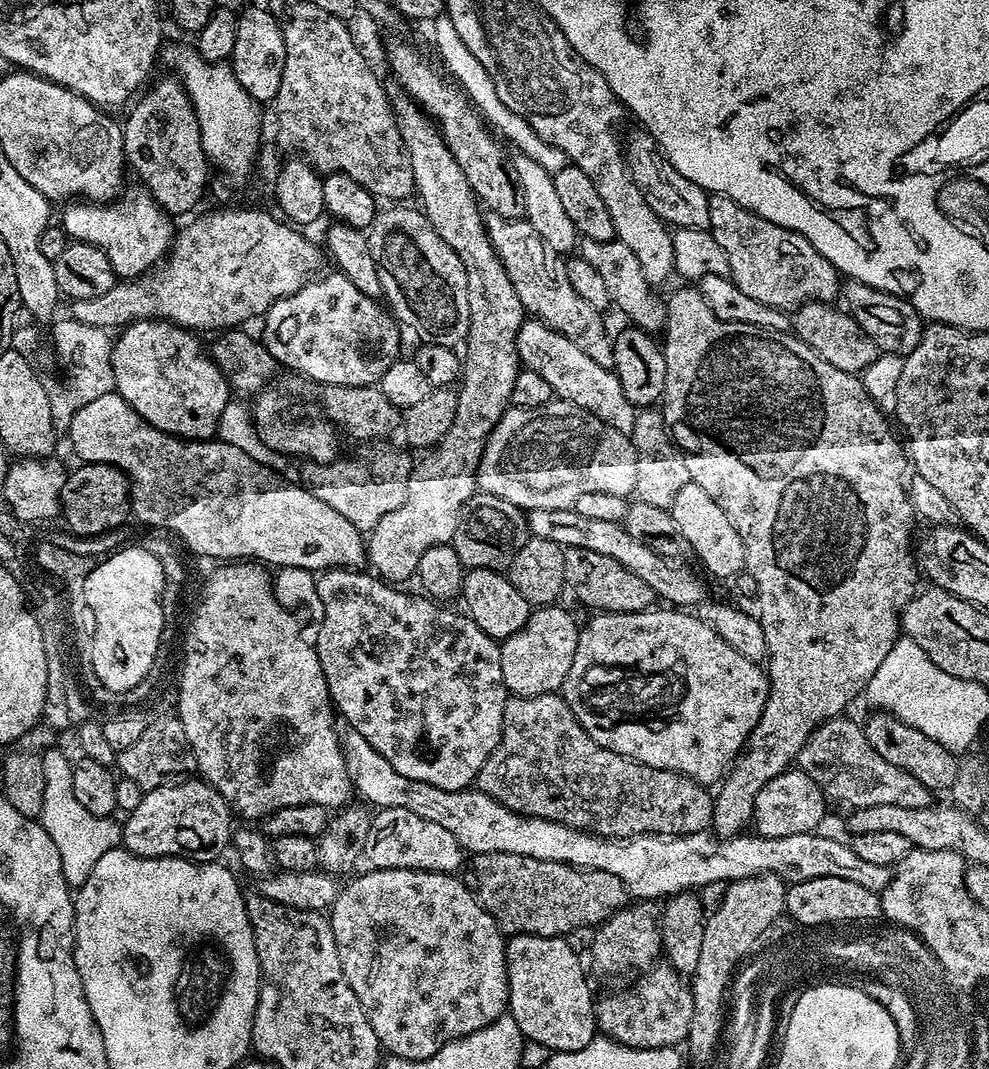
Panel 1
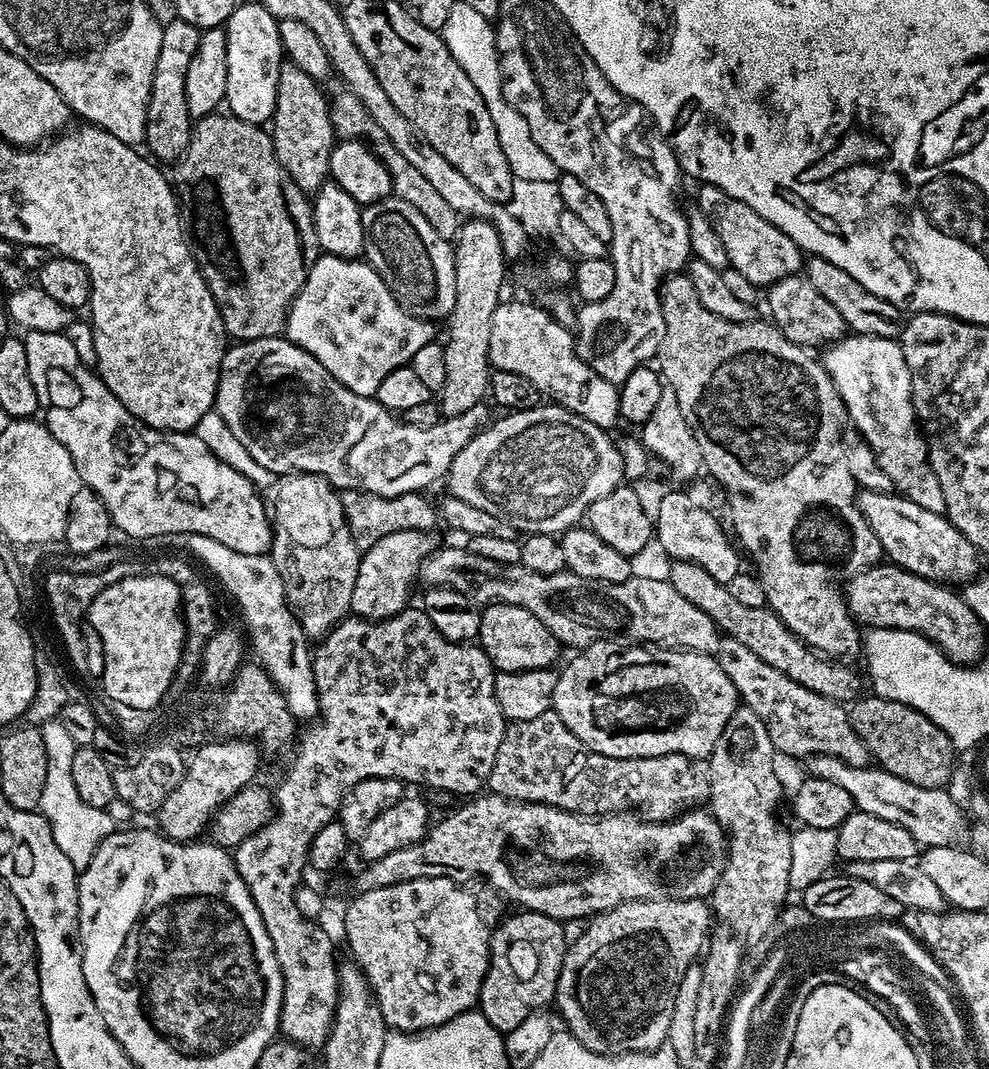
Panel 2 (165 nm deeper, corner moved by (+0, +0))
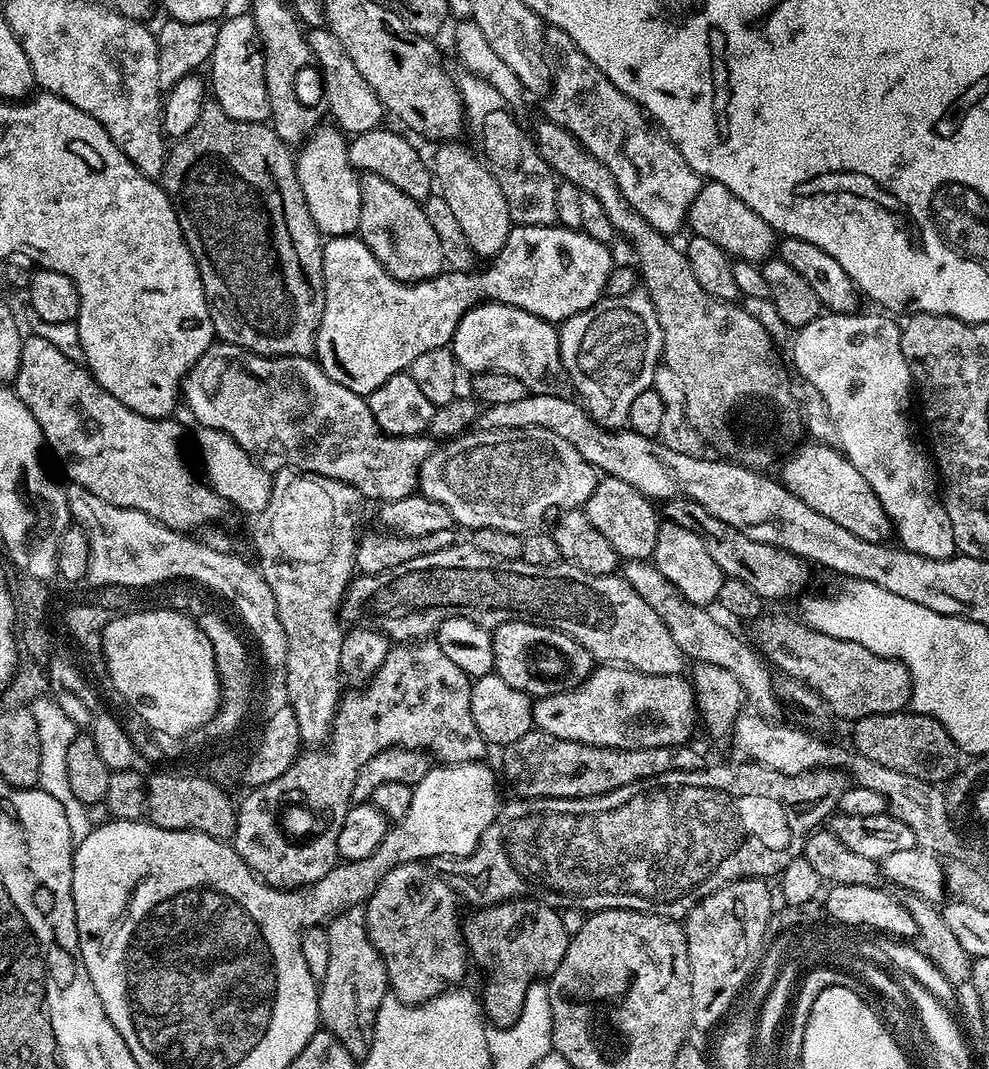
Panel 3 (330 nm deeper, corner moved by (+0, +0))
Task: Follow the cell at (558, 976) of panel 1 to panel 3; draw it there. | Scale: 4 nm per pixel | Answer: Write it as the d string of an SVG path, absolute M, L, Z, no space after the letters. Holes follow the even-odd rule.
M521 898L504 900L500 904L489 904L475 909L476 912L462 924L462 935L473 965L484 971L484 996L482 992L482 1011L495 1027L509 1028L520 1016L524 999L530 985L541 978L547 978L562 962L568 949L569 937L562 926L560 912L543 904L541 900Z

